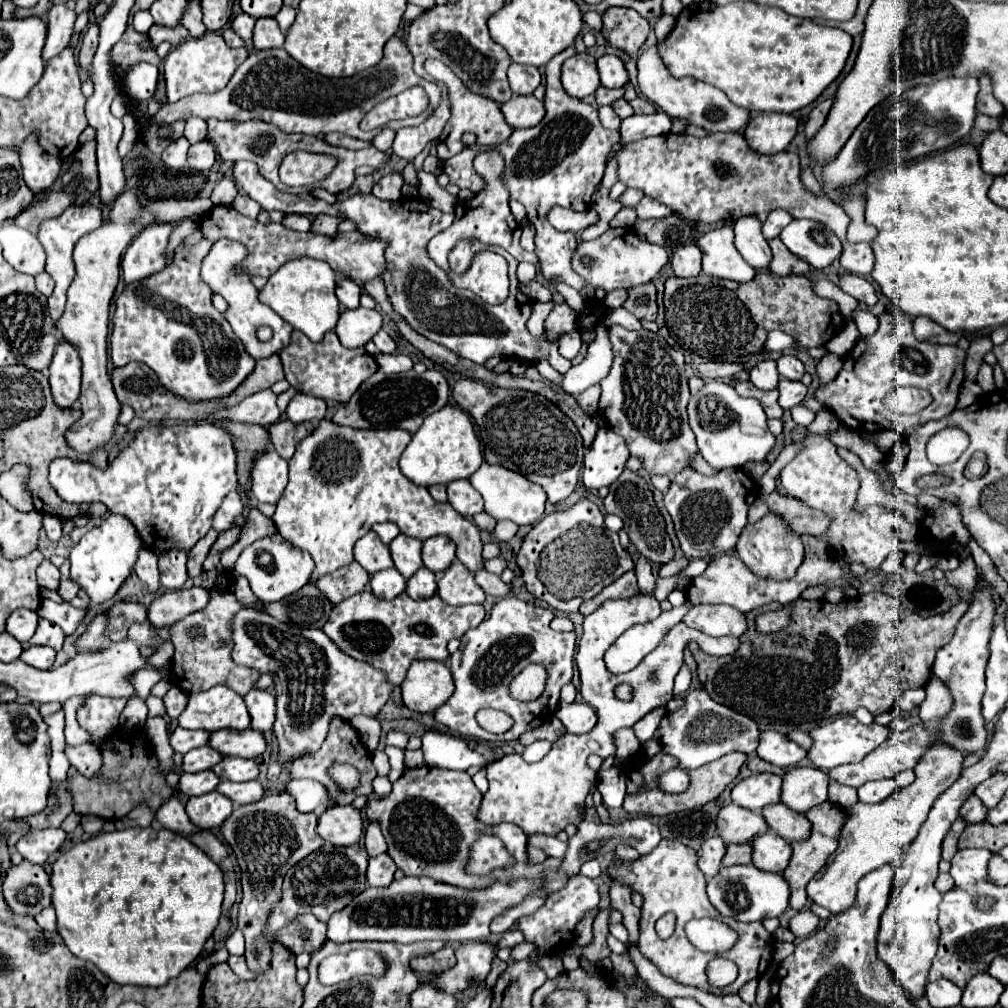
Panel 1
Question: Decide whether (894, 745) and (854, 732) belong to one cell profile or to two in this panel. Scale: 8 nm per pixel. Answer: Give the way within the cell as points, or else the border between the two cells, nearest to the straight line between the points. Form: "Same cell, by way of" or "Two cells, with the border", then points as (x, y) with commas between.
Two cells, with the border (828, 773), (840, 765), (857, 763), (859, 760), (864, 759), (870, 751), (881, 745), (893, 732)

